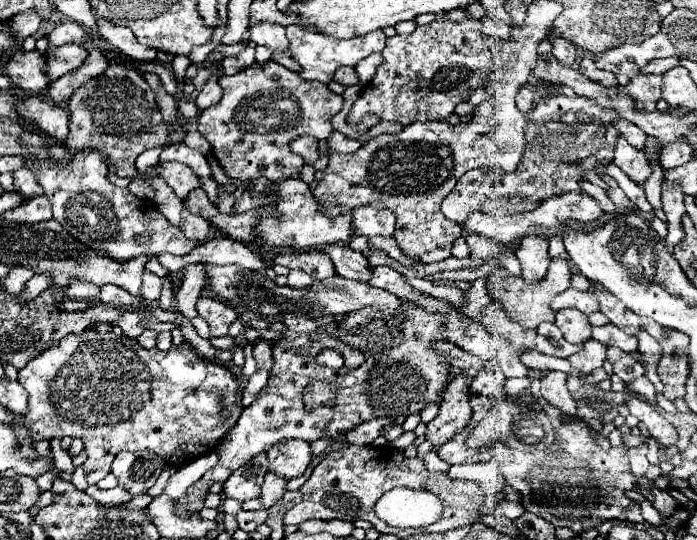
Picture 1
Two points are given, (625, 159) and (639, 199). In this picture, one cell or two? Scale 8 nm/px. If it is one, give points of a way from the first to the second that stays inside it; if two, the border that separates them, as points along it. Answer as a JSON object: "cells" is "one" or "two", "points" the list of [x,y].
{"cells":"two","points":[[613,163],[616,167],[622,169],[632,181],[642,186]]}

